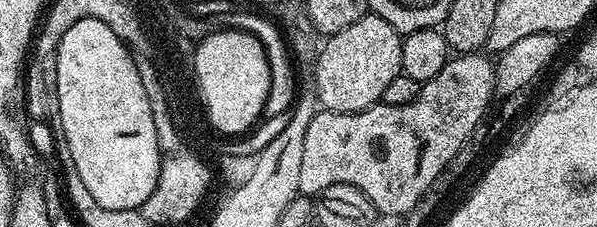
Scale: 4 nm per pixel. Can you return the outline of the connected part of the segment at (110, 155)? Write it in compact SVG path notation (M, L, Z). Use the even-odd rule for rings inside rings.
M92 16L76 19L80 20L73 24L71 21L65 27L54 61L58 126L64 131L64 137L70 146L70 158L74 158L74 166L78 166L78 178L82 186L90 190L94 202L106 210L139 210L146 198L154 194L160 173L160 147L150 101L128 48L110 26Z

